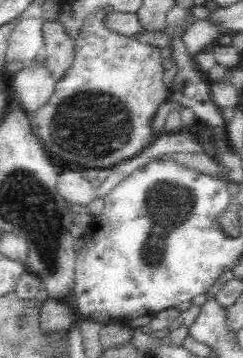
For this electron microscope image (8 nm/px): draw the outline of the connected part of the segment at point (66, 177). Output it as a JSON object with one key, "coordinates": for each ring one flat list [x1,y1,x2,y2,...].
{"coordinates":[[64,170,57,179,57,189,70,206,77,204,86,208,97,199,96,189,82,177,80,171]]}

